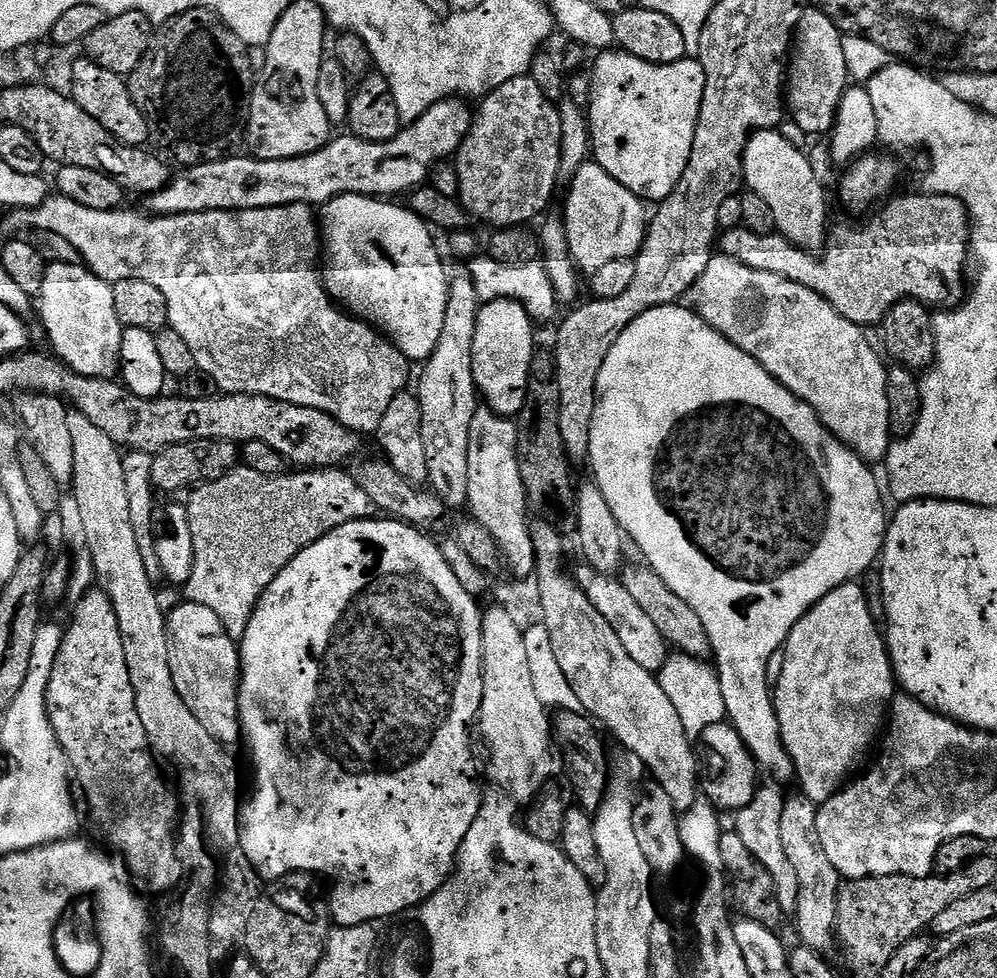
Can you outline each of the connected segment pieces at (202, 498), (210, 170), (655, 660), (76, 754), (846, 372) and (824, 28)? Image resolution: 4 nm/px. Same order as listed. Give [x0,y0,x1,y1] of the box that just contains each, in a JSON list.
[[182,466,377,642],[146,98,473,216],[574,566,670,674],[46,590,182,892],[690,254,892,462],[786,7,850,138]]

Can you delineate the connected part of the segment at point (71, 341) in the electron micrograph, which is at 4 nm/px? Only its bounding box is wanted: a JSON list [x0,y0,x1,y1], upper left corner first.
[38,263,125,380]

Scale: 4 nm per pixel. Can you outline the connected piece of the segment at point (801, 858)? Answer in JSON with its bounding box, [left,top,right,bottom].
[782,794,842,954]

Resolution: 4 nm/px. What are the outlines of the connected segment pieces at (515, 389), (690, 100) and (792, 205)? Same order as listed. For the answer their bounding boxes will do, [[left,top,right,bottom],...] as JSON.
[[472,300,534,418],[586,50,704,202],[744,130,828,254]]

